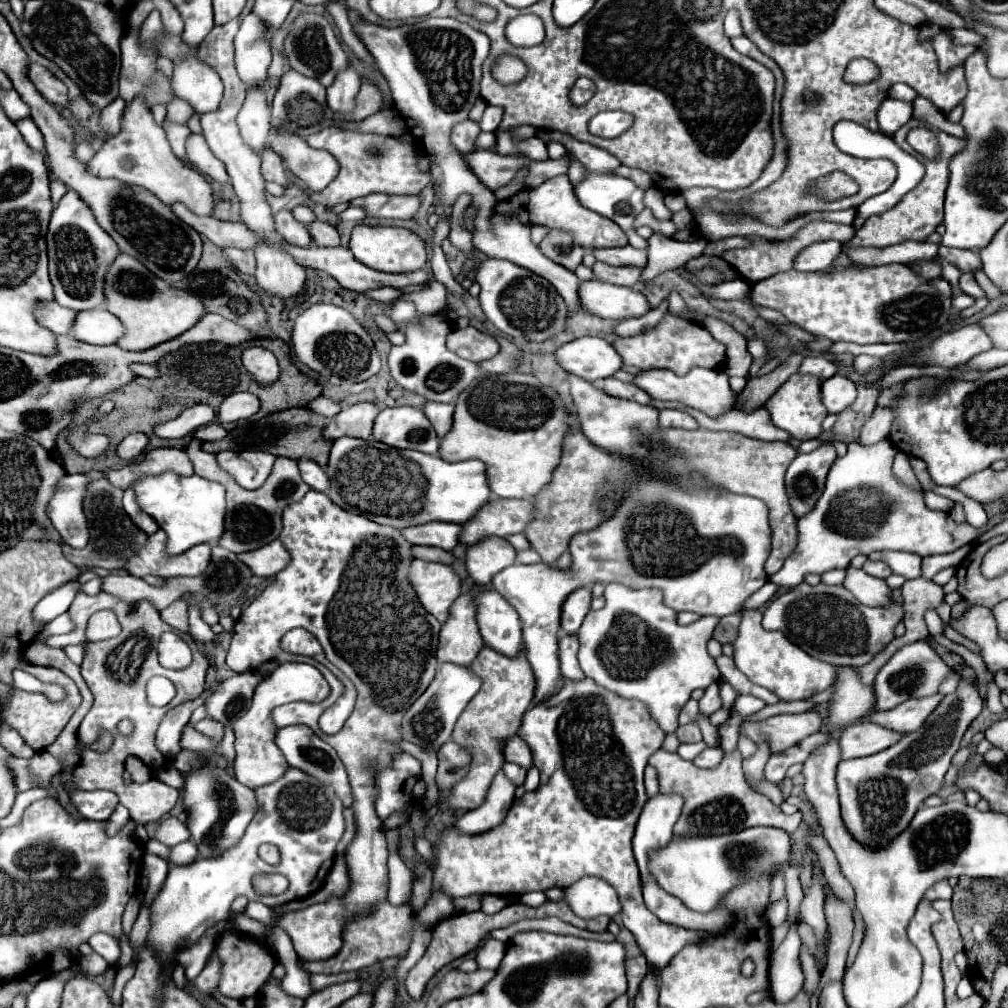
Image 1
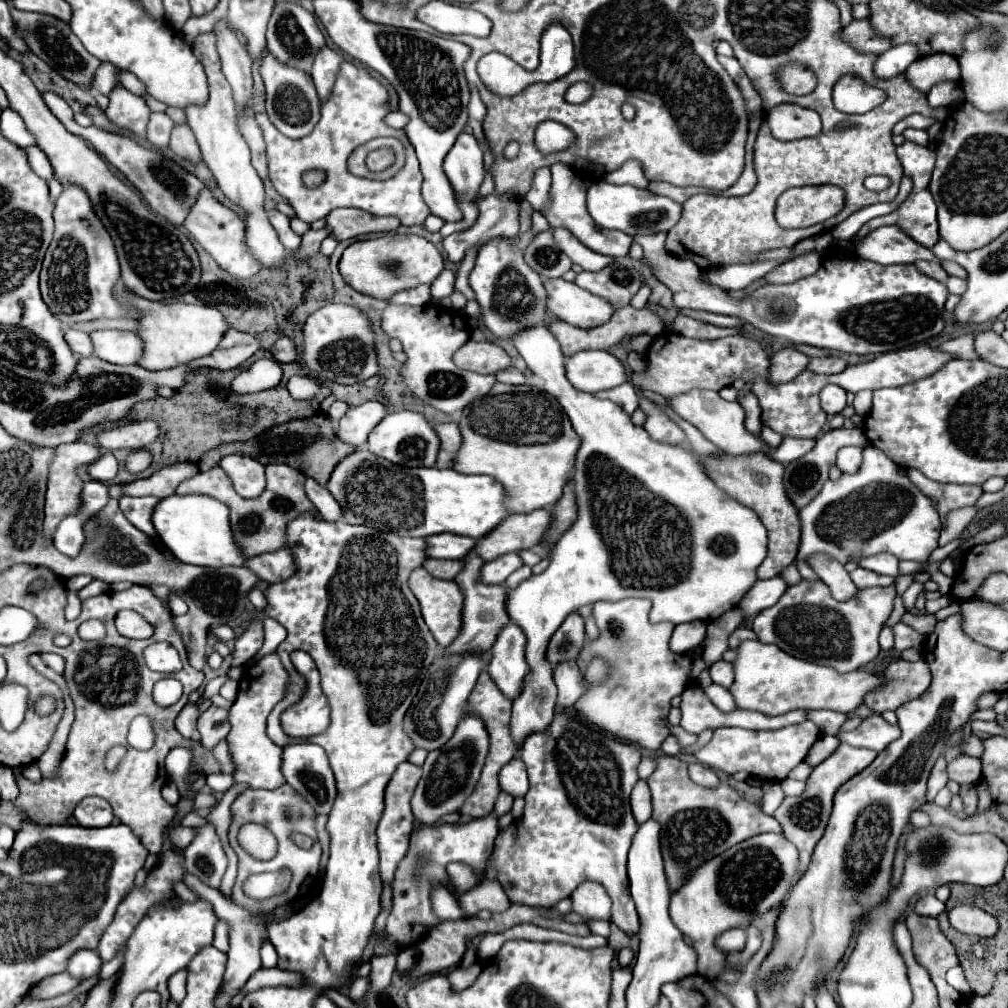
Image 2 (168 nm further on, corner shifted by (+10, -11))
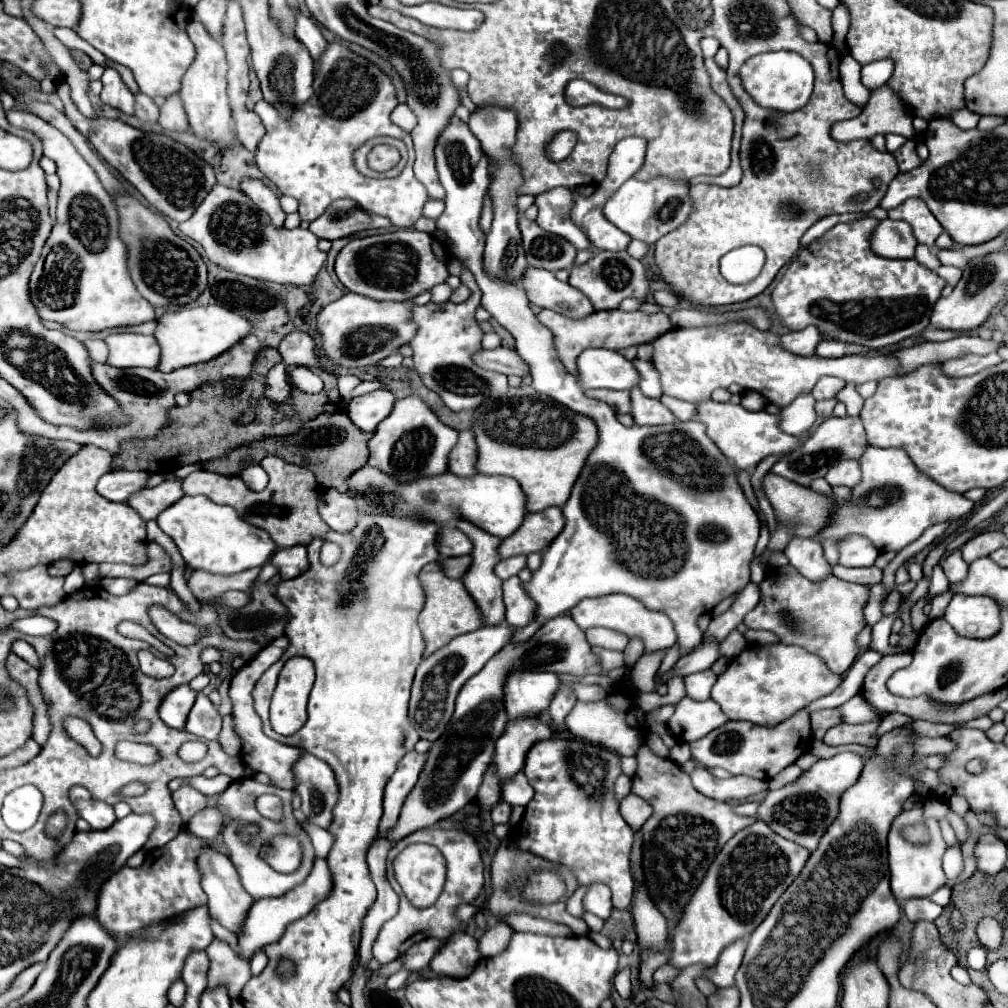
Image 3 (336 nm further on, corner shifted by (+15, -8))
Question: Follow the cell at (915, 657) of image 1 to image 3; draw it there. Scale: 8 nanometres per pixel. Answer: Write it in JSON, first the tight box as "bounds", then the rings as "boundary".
{"bounds":[712,645,842,727],"boundary":[[[748,645],[736,655],[728,669],[712,687],[712,699],[730,719],[752,721],[754,725],[774,727],[804,709],[808,703],[832,693],[842,677],[828,671],[818,655],[812,655],[796,645]]]}

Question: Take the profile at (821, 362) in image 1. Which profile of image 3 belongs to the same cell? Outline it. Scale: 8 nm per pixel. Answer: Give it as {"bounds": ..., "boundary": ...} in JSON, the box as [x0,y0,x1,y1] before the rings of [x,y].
{"bounds":[816,341,870,357],"boundary":[[[820,341],[816,347],[816,355],[820,357],[846,357],[846,355],[854,355],[854,353],[868,353],[870,349],[866,347],[858,347],[858,345],[850,345],[850,343],[842,343],[842,341]]]}

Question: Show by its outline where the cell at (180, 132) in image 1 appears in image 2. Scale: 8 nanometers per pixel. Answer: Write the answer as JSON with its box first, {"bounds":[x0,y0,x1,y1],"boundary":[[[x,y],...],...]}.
{"bounds":[147,112,173,148],"boundary":[[[153,112],[147,124],[147,138],[151,144],[155,144],[157,148],[163,148],[169,144],[169,136],[171,136],[171,128],[173,128],[173,120],[165,114],[165,112]]]}

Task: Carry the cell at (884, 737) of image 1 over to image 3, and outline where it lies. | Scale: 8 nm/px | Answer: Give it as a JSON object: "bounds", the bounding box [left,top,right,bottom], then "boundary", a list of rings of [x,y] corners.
{"bounds":[758,751,864,851],"boundary":[[[852,751],[840,753],[830,759],[820,759],[808,771],[804,771],[798,781],[782,787],[782,789],[768,791],[766,799],[758,807],[758,817],[762,815],[762,821],[774,833],[806,847],[808,851],[814,851],[818,847],[820,837],[826,833],[828,825],[838,815],[838,799],[840,799],[842,791],[846,791],[848,787],[852,787],[856,783],[862,767],[864,767],[862,755],[856,755]]]}

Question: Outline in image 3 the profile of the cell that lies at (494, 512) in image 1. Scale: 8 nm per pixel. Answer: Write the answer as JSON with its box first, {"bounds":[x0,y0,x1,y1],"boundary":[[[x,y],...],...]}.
{"bounds":[500,507,564,559],"boundary":[[[548,507],[538,513],[528,513],[520,529],[516,529],[508,539],[500,543],[500,559],[512,555],[528,555],[534,551],[544,551],[544,547],[562,531],[564,517],[558,507]]]}

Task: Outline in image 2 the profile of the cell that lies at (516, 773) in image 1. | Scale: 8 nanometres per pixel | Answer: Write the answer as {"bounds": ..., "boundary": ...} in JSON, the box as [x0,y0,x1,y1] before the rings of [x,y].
{"bounds":[493,792,513,816],"boundary":[[[501,792],[499,798],[497,798],[497,802],[495,802],[495,810],[493,810],[495,816],[503,816],[503,814],[511,812],[511,804],[513,804],[513,798],[509,798],[509,794]]]}

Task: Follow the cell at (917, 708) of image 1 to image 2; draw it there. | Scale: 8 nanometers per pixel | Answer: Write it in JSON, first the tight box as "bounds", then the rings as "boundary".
{"bounds":[837,714,901,752],"boundary":[[[873,714],[869,718],[865,718],[861,722],[861,726],[857,726],[851,732],[839,732],[837,738],[841,742],[847,742],[851,746],[857,748],[869,748],[875,752],[885,750],[893,740],[897,740],[901,734],[899,726],[893,726],[889,722],[883,720],[881,714]]]}

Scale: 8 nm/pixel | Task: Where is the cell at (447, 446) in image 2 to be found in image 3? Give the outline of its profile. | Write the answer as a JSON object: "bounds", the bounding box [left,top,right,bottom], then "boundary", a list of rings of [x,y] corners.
{"bounds":[448,431,476,477],"boundary":[[[458,431],[458,443],[448,455],[448,471],[460,477],[476,475],[476,443],[472,431]]]}

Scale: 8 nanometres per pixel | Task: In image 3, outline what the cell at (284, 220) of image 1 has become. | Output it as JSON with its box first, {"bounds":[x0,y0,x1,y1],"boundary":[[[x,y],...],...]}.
{"bounds":[240,179,286,227],"boundary":[[[244,179],[240,185],[242,185],[242,191],[254,201],[254,205],[260,211],[268,213],[268,217],[270,217],[274,227],[282,227],[284,225],[286,213],[282,211],[280,203],[278,203],[278,197],[264,183],[260,183],[258,179]]]}

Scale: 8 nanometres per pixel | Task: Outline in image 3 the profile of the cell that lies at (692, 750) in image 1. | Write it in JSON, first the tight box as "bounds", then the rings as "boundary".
{"bounds":[690,711,810,781],"boundary":[[[798,711],[776,727],[762,727],[750,721],[728,721],[726,725],[710,731],[706,737],[690,743],[690,749],[694,761],[706,769],[722,767],[732,775],[748,775],[770,781],[788,765],[792,765],[800,755],[804,755],[810,745],[810,737],[810,715],[806,711]]]}

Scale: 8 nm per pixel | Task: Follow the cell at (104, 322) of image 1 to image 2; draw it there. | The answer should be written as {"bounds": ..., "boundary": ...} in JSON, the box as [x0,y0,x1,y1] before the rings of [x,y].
{"bounds":[91,330,143,364],"boundary":[[[99,330],[91,334],[95,356],[111,364],[139,364],[143,354],[143,340],[135,332]]]}

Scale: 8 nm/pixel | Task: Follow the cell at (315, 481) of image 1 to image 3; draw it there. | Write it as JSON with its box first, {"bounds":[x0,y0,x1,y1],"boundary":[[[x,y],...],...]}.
{"bounds":[318,489,358,531],"boundary":[[[324,489],[318,497],[318,509],[320,517],[326,521],[326,525],[334,531],[350,531],[356,523],[358,507],[352,497],[346,493],[340,493],[336,489]]]}

